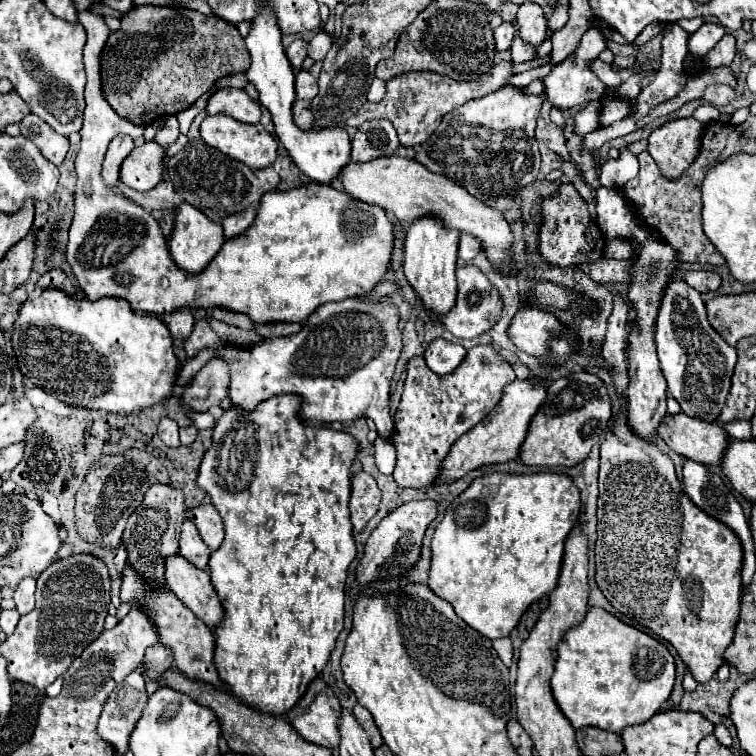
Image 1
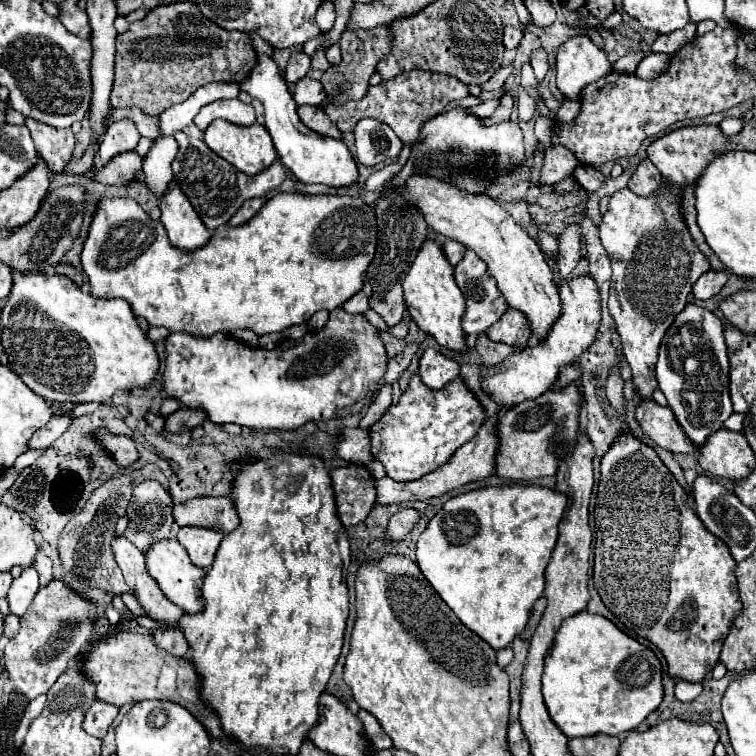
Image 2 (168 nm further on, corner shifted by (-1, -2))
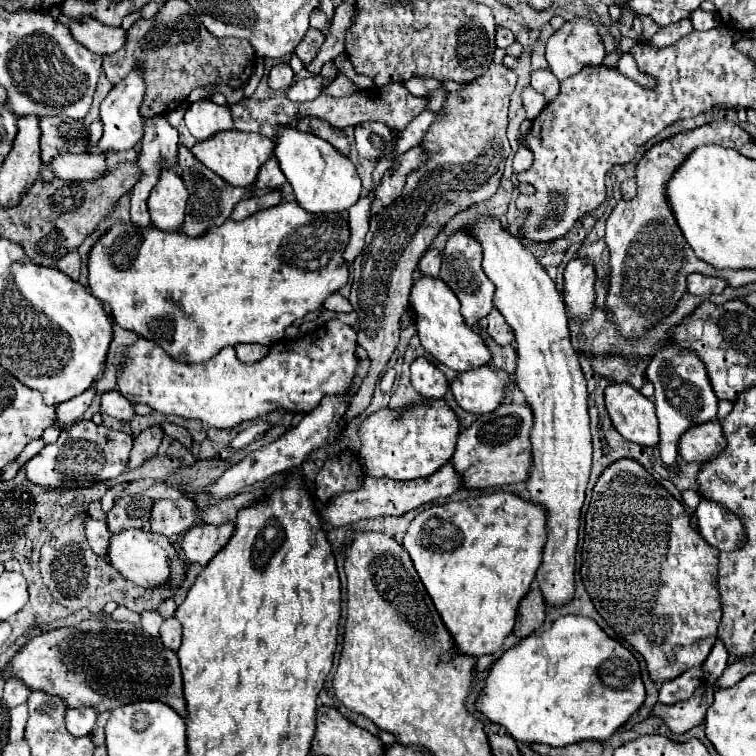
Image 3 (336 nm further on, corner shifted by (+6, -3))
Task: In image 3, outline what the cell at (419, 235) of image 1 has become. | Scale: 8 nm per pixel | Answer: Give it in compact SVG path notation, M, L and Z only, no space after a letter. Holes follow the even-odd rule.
M429 276L419 278L411 288L409 306L415 312L415 326L417 326L417 334L421 338L421 346L439 364L443 364L451 370L457 370L457 372L467 372L467 370L491 364L489 348L485 346L483 338L463 322L463 316L459 312L459 300L447 288L447 284L443 280L429 278Z

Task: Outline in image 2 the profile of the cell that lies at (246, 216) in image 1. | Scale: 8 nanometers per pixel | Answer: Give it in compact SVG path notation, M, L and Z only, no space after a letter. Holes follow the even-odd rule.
M264 197L264 199L252 199L252 201L244 203L244 207L240 207L240 211L228 221L228 225L230 225L230 227L244 225L246 221L250 221L250 219L258 213L258 209L264 205L264 201L266 201L266 197Z

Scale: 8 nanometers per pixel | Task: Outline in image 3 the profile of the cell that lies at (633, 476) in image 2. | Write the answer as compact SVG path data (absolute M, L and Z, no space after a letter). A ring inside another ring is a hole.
M617 460L597 480L591 504L585 514L585 536L581 548L581 578L597 612L615 630L627 638L647 662L653 682L661 684L681 676L693 666L701 666L715 642L697 642L717 634L721 604L717 592L717 556L703 536L691 528L689 514L679 508L673 496L635 460Z

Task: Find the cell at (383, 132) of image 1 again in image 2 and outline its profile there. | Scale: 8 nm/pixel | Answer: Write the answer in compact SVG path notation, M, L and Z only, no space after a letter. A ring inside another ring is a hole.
M362 119L354 129L356 159L366 167L374 167L386 159L394 159L402 151L402 143L396 133L378 119Z

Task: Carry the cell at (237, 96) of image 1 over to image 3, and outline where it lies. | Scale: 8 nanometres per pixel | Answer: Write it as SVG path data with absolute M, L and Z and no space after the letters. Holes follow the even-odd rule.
M199 100L187 108L185 124L189 132L201 142L231 128L231 110L217 106L211 100Z

